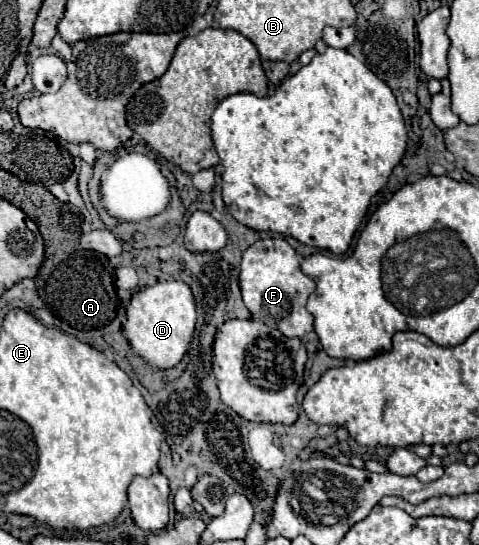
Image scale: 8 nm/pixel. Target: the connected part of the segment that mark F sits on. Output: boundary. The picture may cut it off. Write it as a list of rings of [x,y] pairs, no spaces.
[[[281,236],[257,240],[247,248],[241,260],[239,286],[243,292],[243,302],[255,320],[281,330],[289,338],[303,338],[313,332],[313,314],[307,312],[305,304],[309,294],[315,292],[315,284],[299,268],[301,256],[289,246]]]

